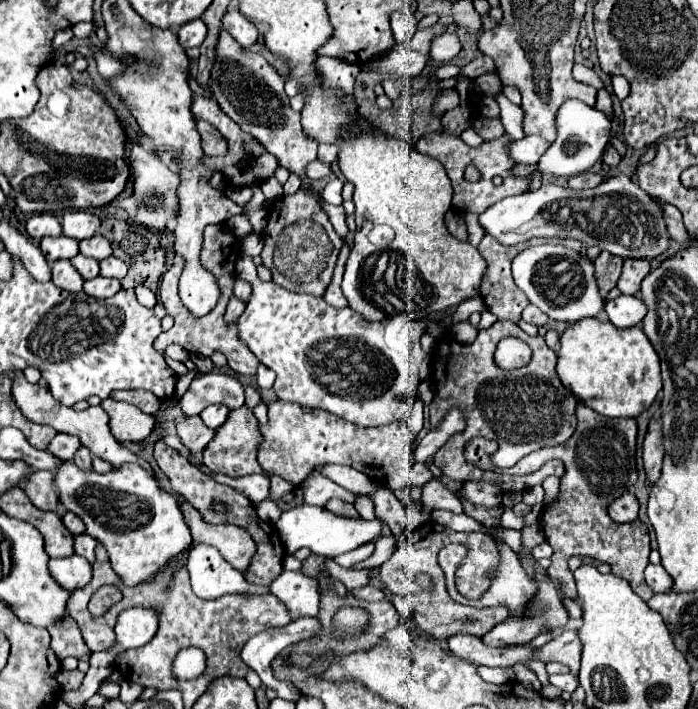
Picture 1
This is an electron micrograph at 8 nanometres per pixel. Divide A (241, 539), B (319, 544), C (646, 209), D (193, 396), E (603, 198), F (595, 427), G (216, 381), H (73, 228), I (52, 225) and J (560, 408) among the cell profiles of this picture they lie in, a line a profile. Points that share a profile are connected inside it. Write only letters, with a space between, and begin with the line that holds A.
A
B
C E
D G
F
H
I
J

